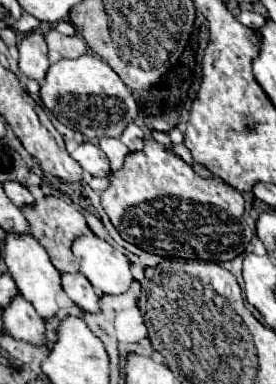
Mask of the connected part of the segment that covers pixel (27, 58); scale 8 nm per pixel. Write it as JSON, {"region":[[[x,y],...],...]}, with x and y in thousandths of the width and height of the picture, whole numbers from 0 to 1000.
{"region":[[[123,81],[123,86],[101,86],[80,112],[72,112],[72,180],[80,190],[101,201],[101,206],[130,206],[130,211],[152,211],[174,174],[181,174],[181,159],[174,159],[174,117],[167,117],[167,102],[152,86]]]}

